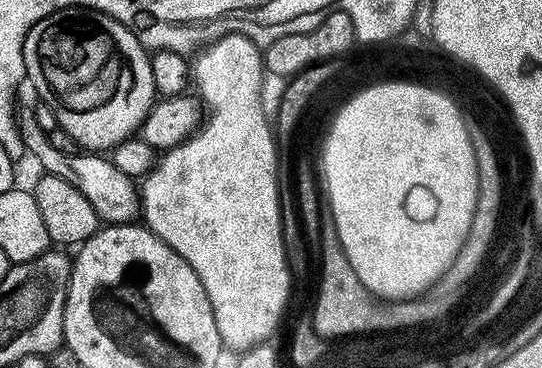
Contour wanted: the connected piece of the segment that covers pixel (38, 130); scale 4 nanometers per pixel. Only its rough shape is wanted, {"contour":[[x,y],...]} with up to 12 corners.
{"contour":[[31,114],[19,138],[40,170],[73,184],[104,224],[128,224],[140,191],[111,157],[61,152]]}

